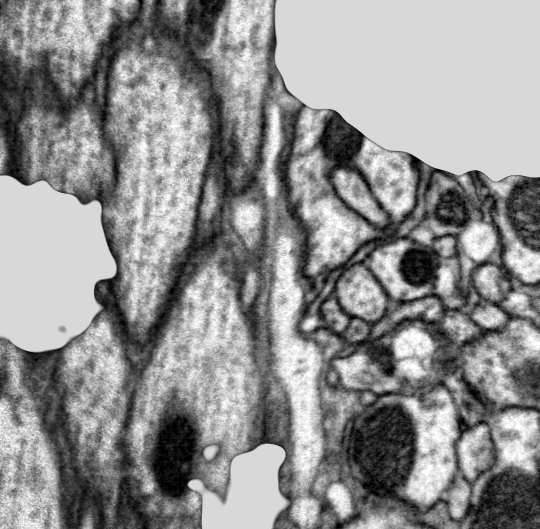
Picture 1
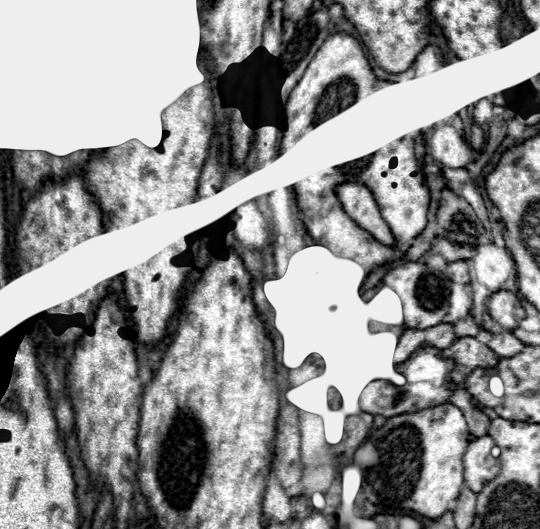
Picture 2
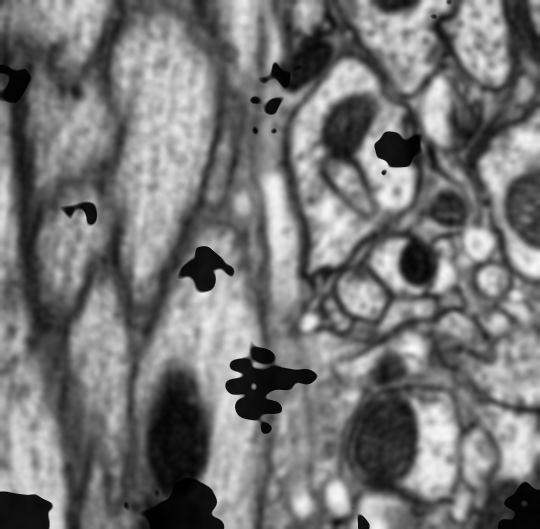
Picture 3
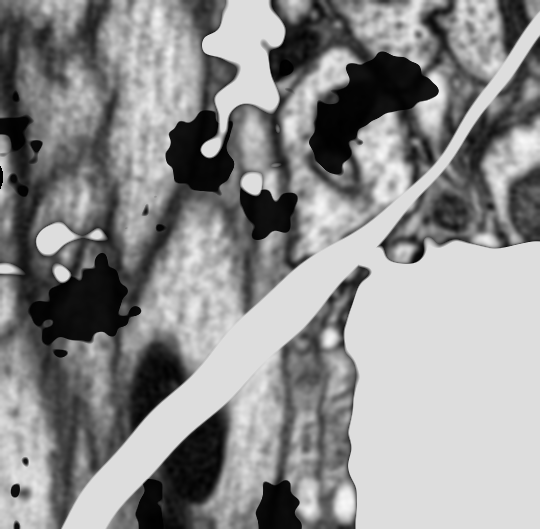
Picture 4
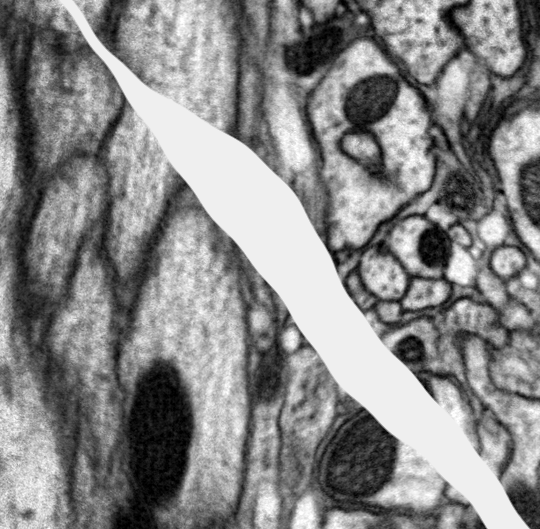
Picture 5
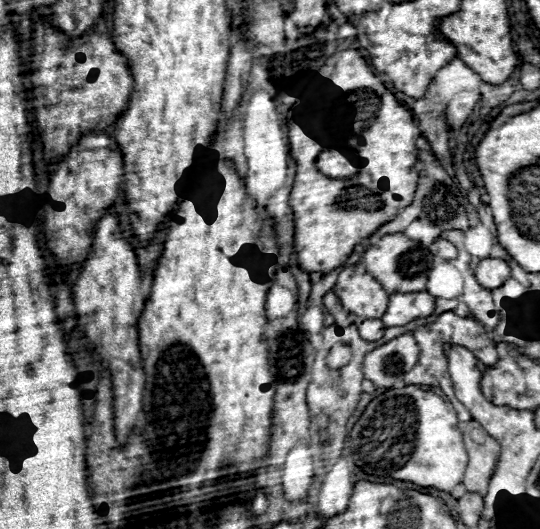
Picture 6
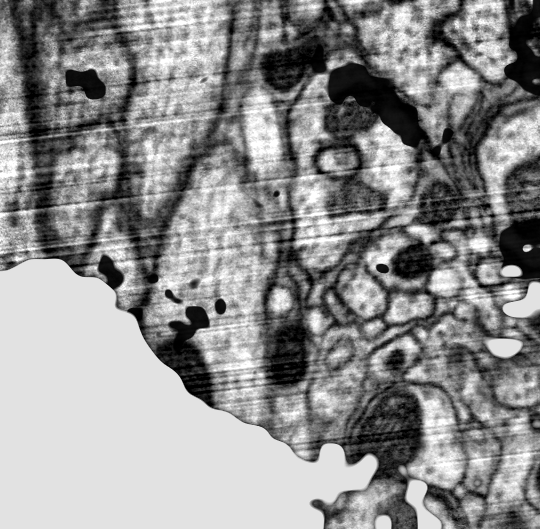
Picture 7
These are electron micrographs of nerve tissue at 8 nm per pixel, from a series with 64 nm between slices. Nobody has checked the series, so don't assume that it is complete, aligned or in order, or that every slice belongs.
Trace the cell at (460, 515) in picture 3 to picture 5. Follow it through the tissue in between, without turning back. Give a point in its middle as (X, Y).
(451, 517)

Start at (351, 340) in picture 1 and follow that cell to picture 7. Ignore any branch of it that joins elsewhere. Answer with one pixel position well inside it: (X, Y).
(376, 327)

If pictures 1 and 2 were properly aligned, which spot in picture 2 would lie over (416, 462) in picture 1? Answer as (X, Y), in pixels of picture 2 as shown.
(423, 477)

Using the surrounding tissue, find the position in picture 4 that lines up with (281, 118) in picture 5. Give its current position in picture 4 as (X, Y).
(247, 127)

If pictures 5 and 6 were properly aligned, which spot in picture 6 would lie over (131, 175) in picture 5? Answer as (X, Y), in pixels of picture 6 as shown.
(147, 162)

